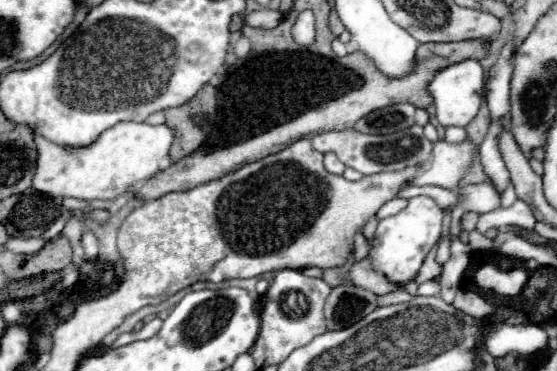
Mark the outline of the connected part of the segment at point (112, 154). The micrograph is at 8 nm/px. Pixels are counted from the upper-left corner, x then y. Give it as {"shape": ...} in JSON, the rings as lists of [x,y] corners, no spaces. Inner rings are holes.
{"shape":[[[120,122],[104,130],[90,146],[64,148],[36,136],[38,164],[32,186],[52,198],[80,200],[112,200],[126,194],[134,184],[152,178],[160,172],[168,158],[174,132],[166,126],[150,126],[144,122]]]}

